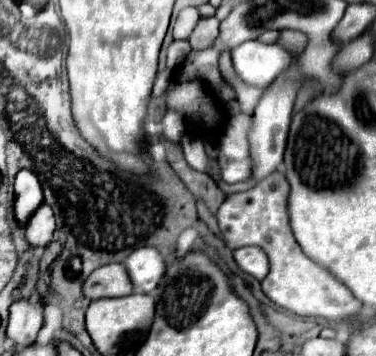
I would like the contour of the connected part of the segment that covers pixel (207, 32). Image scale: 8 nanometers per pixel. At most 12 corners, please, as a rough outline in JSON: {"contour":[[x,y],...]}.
{"contour":[[201,18],[189,36],[193,50],[209,48],[219,34],[217,18]]}

